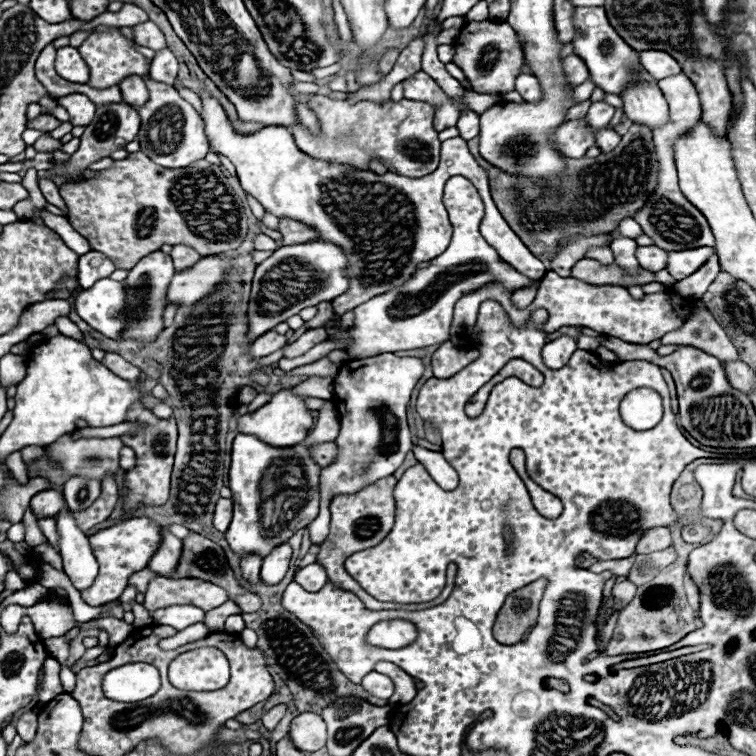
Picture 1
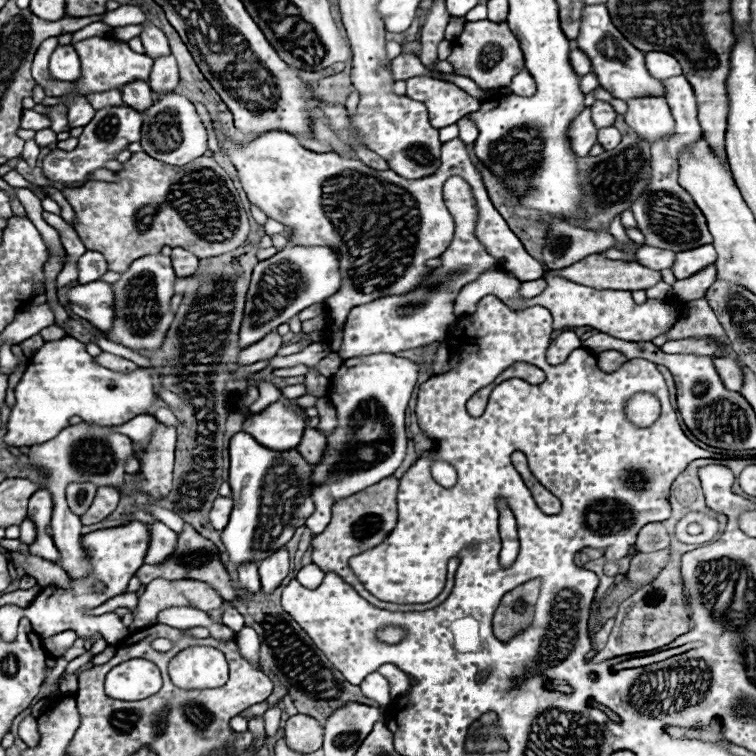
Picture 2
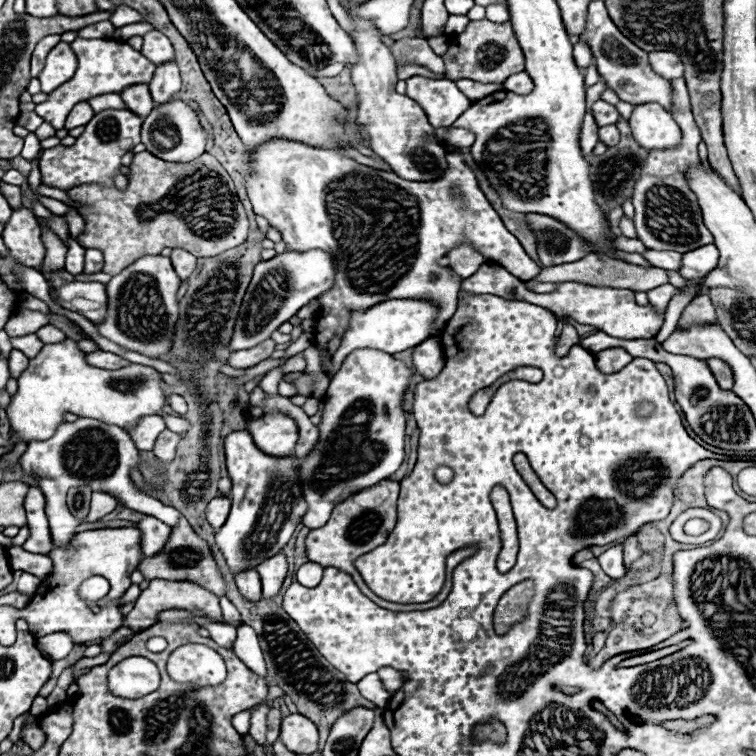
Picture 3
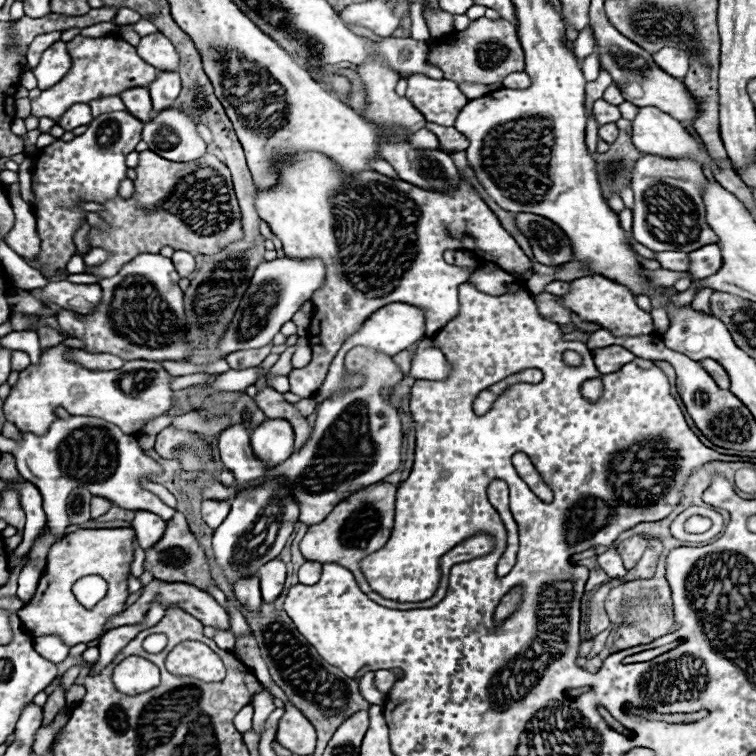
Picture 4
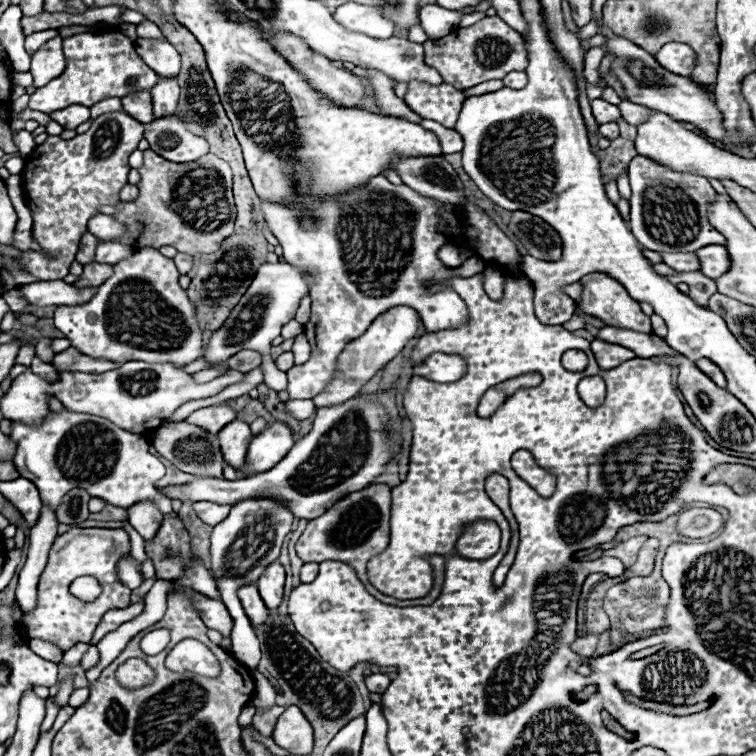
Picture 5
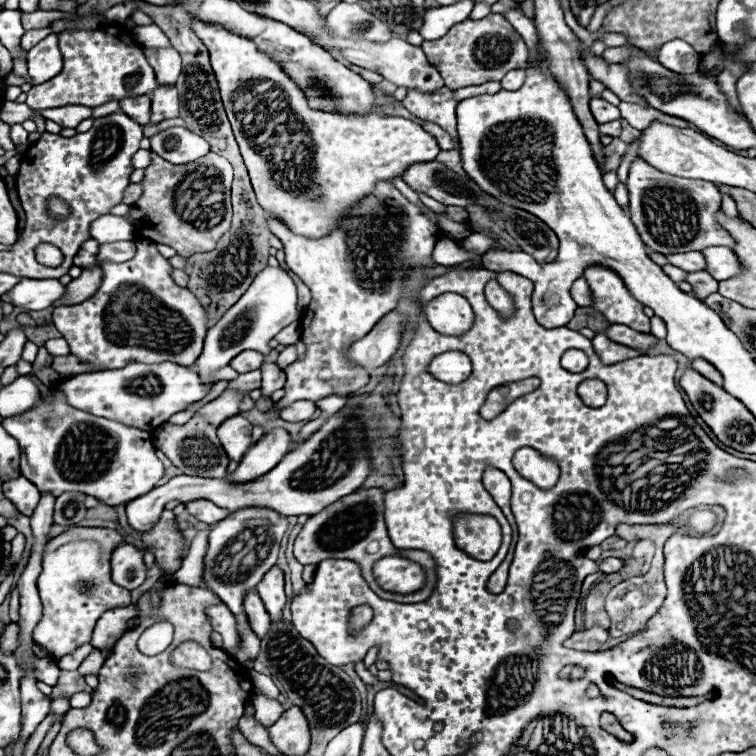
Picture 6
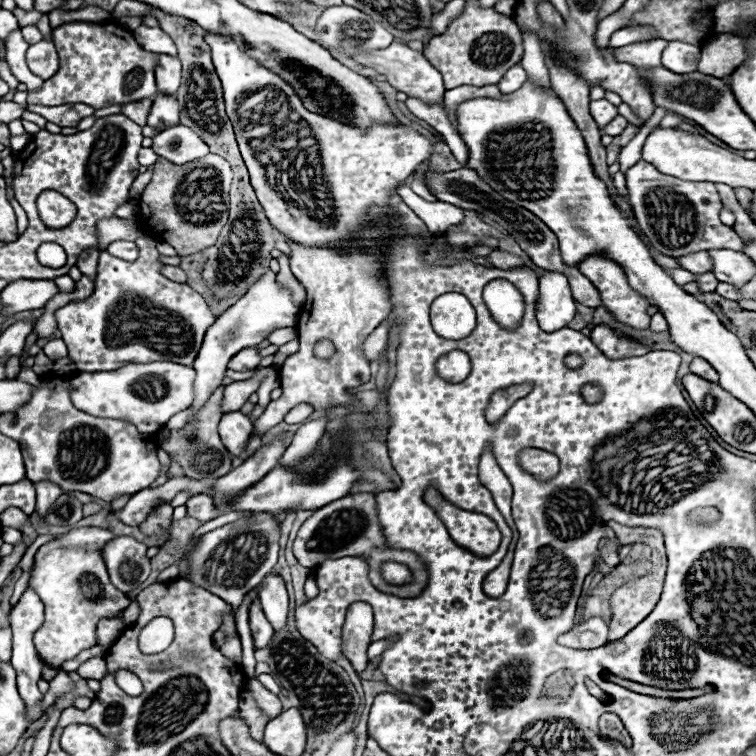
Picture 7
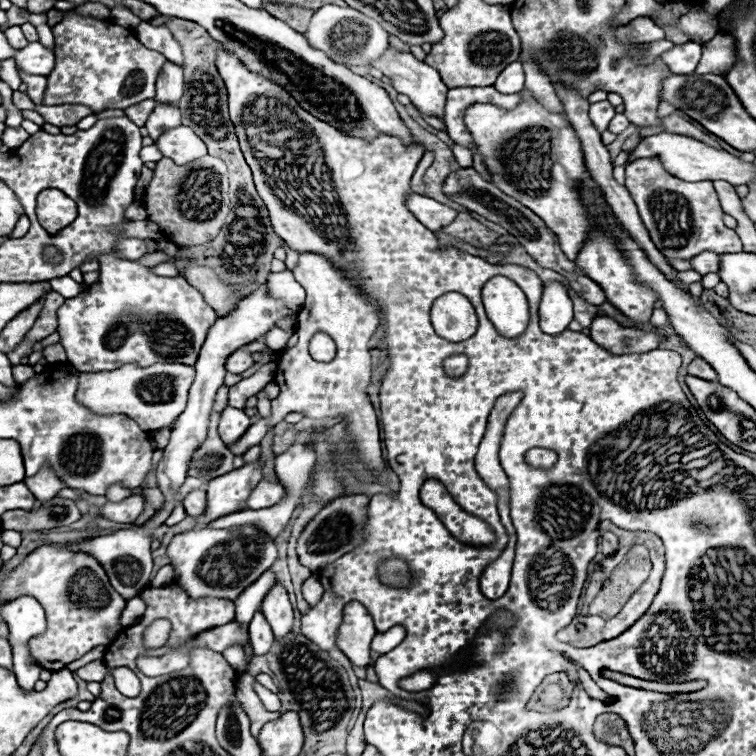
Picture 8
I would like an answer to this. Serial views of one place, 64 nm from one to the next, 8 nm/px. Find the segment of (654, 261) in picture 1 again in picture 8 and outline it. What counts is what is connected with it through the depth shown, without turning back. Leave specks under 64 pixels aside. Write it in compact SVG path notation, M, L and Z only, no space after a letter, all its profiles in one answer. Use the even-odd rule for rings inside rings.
M702 252L700 256L694 256L690 262L692 262L692 268L700 274L718 272L718 268L720 268L720 256L714 252Z

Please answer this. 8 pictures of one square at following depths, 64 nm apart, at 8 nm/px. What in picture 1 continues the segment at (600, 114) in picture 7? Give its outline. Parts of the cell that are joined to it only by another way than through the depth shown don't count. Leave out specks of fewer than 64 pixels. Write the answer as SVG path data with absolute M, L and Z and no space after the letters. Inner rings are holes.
M592 102L586 118L592 124L592 128L600 130L600 128L604 128L604 126L610 124L614 112L616 112L616 108L610 106L610 104L606 104L606 102Z

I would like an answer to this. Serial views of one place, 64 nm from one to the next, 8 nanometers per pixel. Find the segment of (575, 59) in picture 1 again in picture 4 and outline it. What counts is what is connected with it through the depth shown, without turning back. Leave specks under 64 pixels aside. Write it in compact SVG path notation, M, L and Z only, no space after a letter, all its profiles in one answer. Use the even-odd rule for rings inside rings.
M586 26L584 30L580 30L578 32L578 38L576 38L576 42L574 42L574 54L576 54L576 58L582 62L588 54L592 54L594 52L594 36L592 36L592 30L590 30L590 26Z

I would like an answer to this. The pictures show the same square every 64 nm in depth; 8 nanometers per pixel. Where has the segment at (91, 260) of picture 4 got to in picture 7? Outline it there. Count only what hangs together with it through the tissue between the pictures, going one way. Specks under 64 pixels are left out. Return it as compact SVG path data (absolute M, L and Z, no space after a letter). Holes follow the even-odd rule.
M116 240L106 248L106 252L116 256L116 258L128 260L128 262L134 262L138 258L138 246L130 240Z

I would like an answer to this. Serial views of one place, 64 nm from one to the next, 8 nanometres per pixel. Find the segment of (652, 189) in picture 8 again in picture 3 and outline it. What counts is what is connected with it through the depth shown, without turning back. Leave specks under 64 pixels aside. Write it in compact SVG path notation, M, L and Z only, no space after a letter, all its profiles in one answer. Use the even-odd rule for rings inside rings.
M684 78L672 80L674 86L674 104L676 112L672 112L674 120L682 128L682 144L676 150L664 150L664 152L650 152L648 158L642 164L640 178L636 180L634 188L634 226L638 240L652 250L676 250L676 252L690 252L704 244L712 244L714 238L710 230L702 222L702 210L698 206L696 194L690 190L686 182L686 172L690 172L692 166L700 164L698 158L698 142L700 130L694 124L694 116L690 110L690 98L684 84Z

